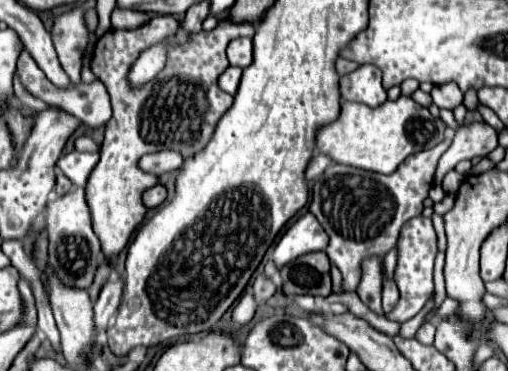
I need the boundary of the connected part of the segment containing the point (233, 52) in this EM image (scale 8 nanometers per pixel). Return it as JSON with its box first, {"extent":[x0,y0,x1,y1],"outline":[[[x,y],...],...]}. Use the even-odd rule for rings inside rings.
{"extent":[227,37,253,67],"outline":[[[237,37],[227,47],[227,57],[231,65],[237,67],[249,67],[253,61],[253,47],[249,37]]]}

